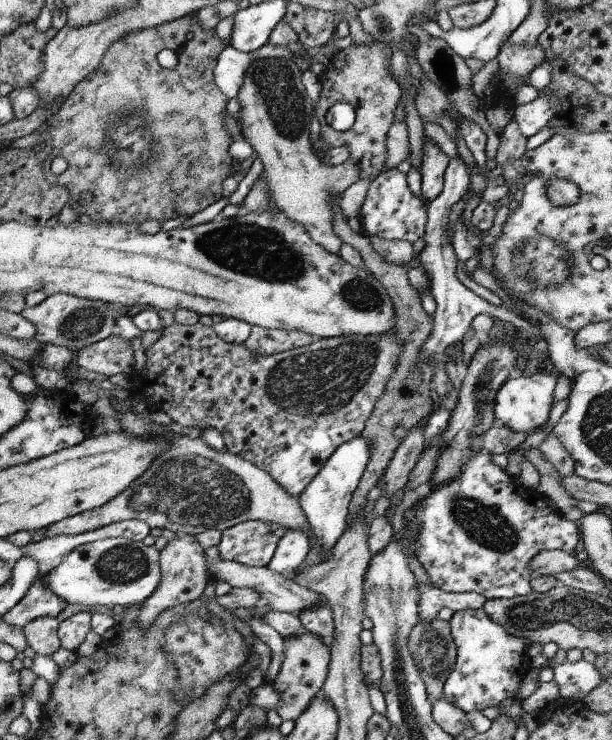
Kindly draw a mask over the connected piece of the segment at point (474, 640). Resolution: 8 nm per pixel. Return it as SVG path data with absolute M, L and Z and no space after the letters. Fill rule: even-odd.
M483 609L454 612L448 620L451 640L455 644L455 662L442 686L442 697L471 715L485 707L497 706L518 690L522 678L530 666L527 640L515 638L499 624L493 624Z

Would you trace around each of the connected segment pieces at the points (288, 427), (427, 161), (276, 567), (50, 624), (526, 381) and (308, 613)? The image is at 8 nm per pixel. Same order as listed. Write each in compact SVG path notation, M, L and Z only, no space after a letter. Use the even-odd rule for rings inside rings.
M173 322L163 328L161 337L143 350L146 360L143 368L128 379L133 381L132 392L139 397L137 400L146 404L149 413L161 410L180 430L193 426L214 428L221 434L227 452L263 469L287 496L295 498L338 446L361 434L401 352L403 346L392 331L381 336L318 338L302 347L257 356L243 345L223 342L211 326Z
M424 136L422 147L420 172L420 191L422 196L430 203L442 191L444 170L449 158L444 154L433 140Z
M297 528L285 530L285 534L277 542L274 553L266 567L271 572L280 575L293 572L303 562L308 549L308 538L301 528L299 530Z
M53 617L36 618L22 626L26 645L33 650L35 655L50 657L61 644L57 638L59 622Z
M534 373L531 376L519 376L512 379L507 378L501 388L495 394L493 414L494 419L499 420L502 426L509 428L511 432L518 432L521 435L533 433L535 428L545 425L552 403L552 390L555 386L558 374Z
M323 597L317 602L317 606L313 606L313 608L309 606L307 610L301 610L297 618L307 632L315 634L327 648L331 648L331 642L333 642L333 620L331 609Z

